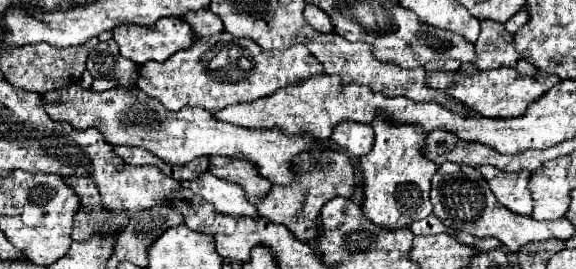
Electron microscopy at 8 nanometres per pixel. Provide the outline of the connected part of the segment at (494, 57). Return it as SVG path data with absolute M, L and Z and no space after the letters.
M482 21L480 37L474 45L476 59L472 65L476 69L496 69L496 67L512 67L522 75L534 75L536 67L522 59L514 49L514 37L506 33L502 23Z

